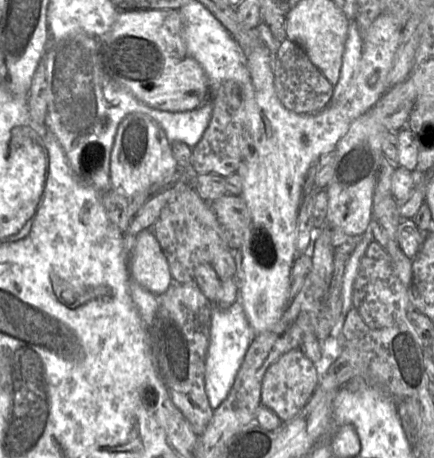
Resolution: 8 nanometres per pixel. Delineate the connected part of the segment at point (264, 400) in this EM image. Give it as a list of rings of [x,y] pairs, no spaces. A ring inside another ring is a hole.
[[[293,349],[276,360],[266,371],[261,388],[261,405],[272,410],[282,422],[300,414],[314,395],[320,381],[315,364],[299,349]]]

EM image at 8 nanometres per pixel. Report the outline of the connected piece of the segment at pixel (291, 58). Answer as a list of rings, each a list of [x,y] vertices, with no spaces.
[[[285,39],[280,43],[276,54],[273,55],[273,74],[277,95],[287,109],[309,114],[317,113],[330,104],[334,86],[294,42]]]

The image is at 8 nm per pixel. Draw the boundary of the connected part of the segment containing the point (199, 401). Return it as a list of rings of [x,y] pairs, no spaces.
[[[195,282],[173,283],[165,293],[159,295],[156,314],[152,324],[148,326],[156,368],[172,402],[198,436],[204,433],[214,413],[204,383],[213,307],[217,306],[201,292]]]

